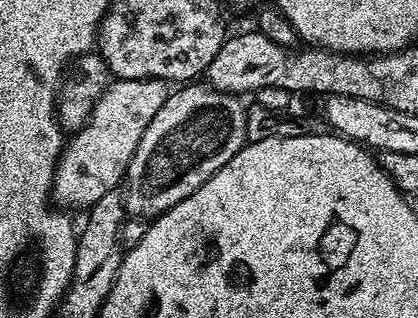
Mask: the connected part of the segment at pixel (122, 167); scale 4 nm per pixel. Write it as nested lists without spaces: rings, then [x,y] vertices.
[[[114,79],[107,86],[107,90],[103,90],[99,102],[95,102],[95,110],[91,118],[78,132],[72,133],[64,141],[61,156],[57,160],[57,173],[53,176],[52,199],[65,210],[74,210],[73,208],[87,210],[92,204],[99,202],[103,194],[114,191],[124,181],[125,171],[129,168],[131,158],[147,126],[151,126],[155,114],[163,110],[163,102],[167,102],[170,91],[170,85],[163,80]]]

